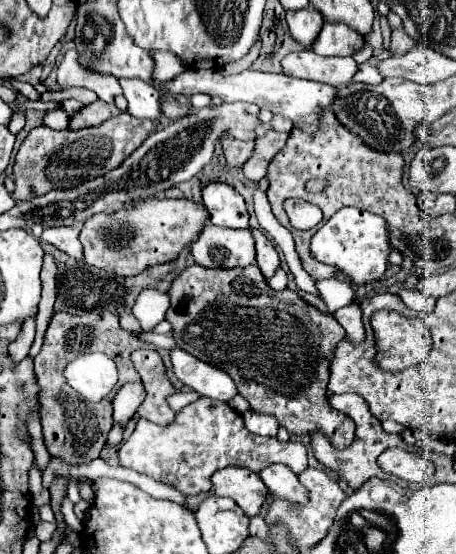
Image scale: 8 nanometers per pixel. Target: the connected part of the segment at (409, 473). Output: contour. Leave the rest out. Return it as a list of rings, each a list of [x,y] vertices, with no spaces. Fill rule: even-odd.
[[[391,448],[385,450],[379,456],[379,466],[405,480],[405,482],[429,482],[435,474],[435,464],[425,460],[423,456],[415,454],[415,452],[407,452],[403,448]]]

